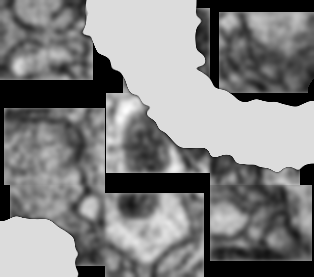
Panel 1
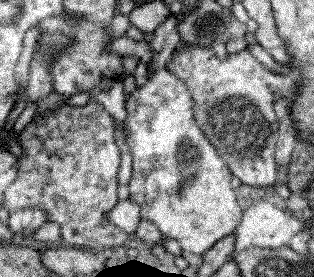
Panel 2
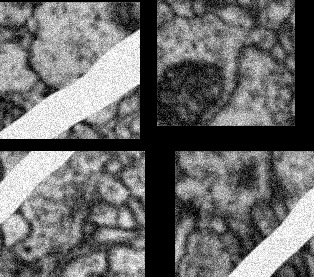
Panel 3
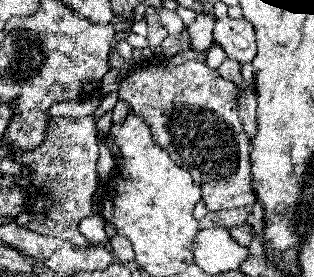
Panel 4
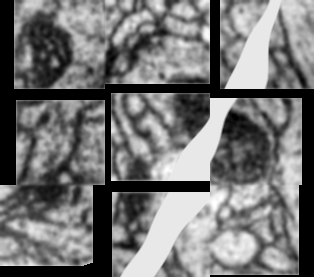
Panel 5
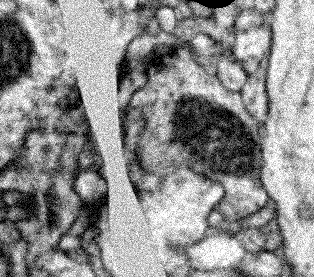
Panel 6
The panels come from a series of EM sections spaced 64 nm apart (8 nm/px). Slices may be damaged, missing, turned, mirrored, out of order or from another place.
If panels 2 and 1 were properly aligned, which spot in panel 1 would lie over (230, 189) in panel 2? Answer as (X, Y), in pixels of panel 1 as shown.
(182, 204)

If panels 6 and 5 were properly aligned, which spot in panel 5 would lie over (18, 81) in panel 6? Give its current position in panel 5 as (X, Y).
(60, 71)

